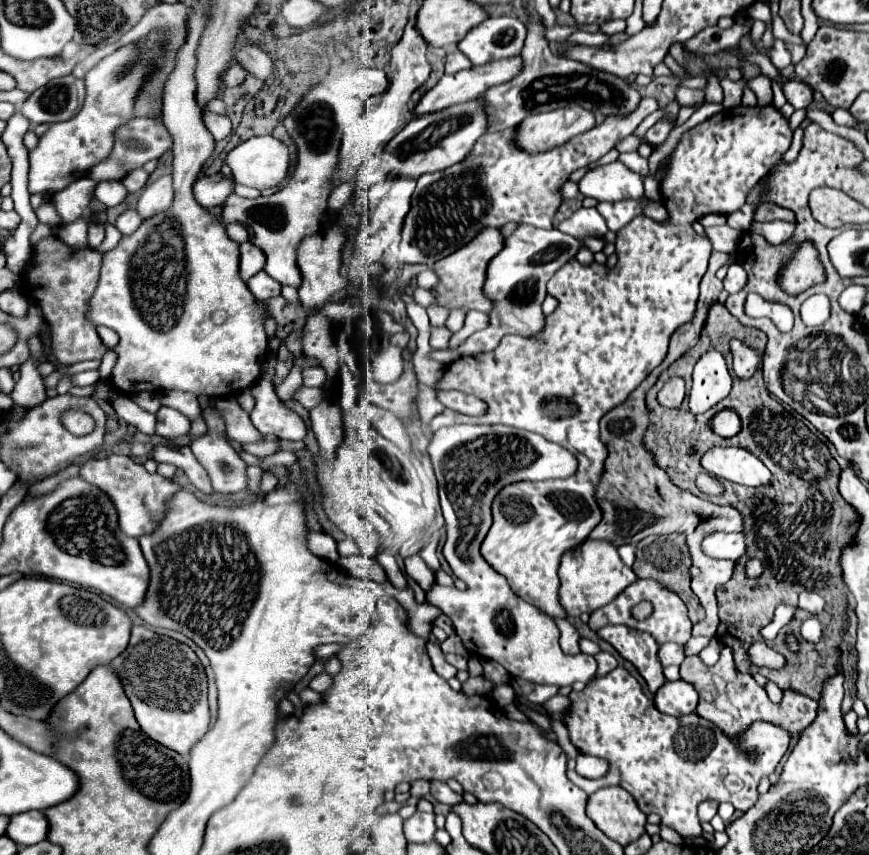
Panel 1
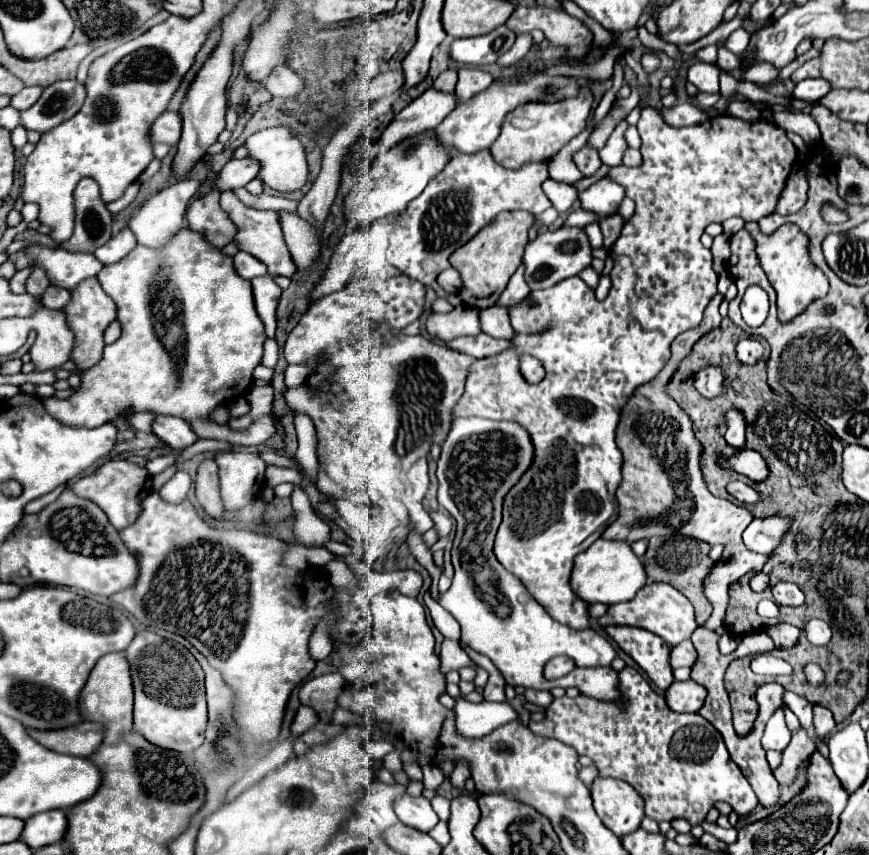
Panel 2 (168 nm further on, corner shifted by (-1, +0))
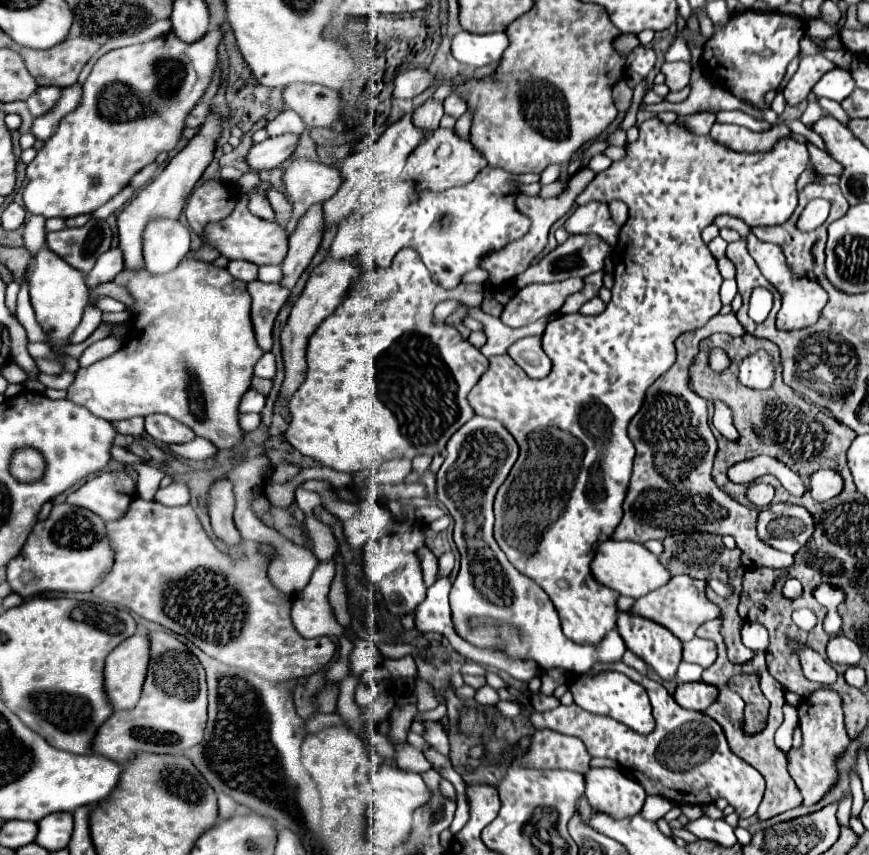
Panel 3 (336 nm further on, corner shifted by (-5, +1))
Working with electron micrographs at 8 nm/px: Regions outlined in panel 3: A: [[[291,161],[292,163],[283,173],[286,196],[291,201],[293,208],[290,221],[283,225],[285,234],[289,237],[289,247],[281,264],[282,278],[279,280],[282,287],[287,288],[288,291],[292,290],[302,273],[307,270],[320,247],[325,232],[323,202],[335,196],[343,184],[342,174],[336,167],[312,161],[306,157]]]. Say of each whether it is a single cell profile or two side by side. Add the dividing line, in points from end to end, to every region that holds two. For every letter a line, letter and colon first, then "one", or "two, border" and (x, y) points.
A: two, border (322, 204), (314, 203), (297, 221), (289, 237)

